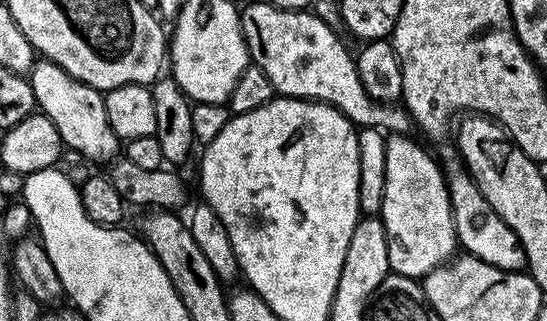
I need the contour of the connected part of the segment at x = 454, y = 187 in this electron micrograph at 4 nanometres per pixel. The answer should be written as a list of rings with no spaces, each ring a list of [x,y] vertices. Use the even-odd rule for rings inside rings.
[[[448,143],[438,152],[438,161],[444,170],[444,180],[448,183],[448,194],[450,195],[450,207],[454,215],[454,227],[456,228],[456,239],[459,248],[465,254],[482,259],[499,269],[509,271],[520,271],[525,268],[524,251],[518,247],[514,231],[506,227],[506,223],[496,214],[494,207],[482,199],[478,187],[472,181],[464,162],[460,160],[456,152],[455,144]]]

